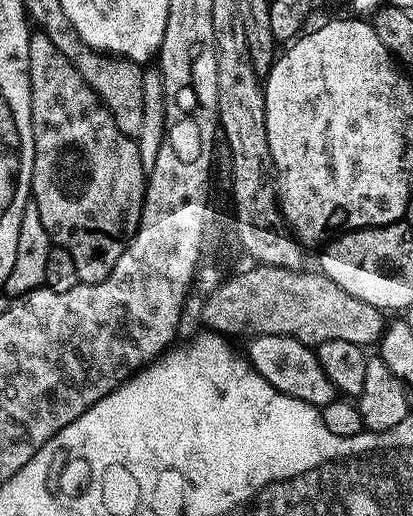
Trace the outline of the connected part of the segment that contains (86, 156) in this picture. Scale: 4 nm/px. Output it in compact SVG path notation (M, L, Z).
M32 33L29 34L28 44L30 45L30 53L28 54L30 109L32 110L32 132L34 133L34 169L32 170L30 199L31 202L38 205L38 213L42 217L42 225L46 225L49 239L55 246L66 249L66 253L70 253L70 257L74 257L74 266L78 269L80 281L82 283L100 283L112 272L114 265L118 265L118 257L122 257L122 253L127 249L128 240L136 237L138 221L144 204L144 185L146 182L146 172L139 157L137 140L131 135L123 135L118 129L118 125L114 123L114 117L98 97L98 93L94 93L94 89L85 81L82 73L68 60L66 53L62 53L62 49L58 49L54 45L54 41L50 41L50 37L43 33Z

